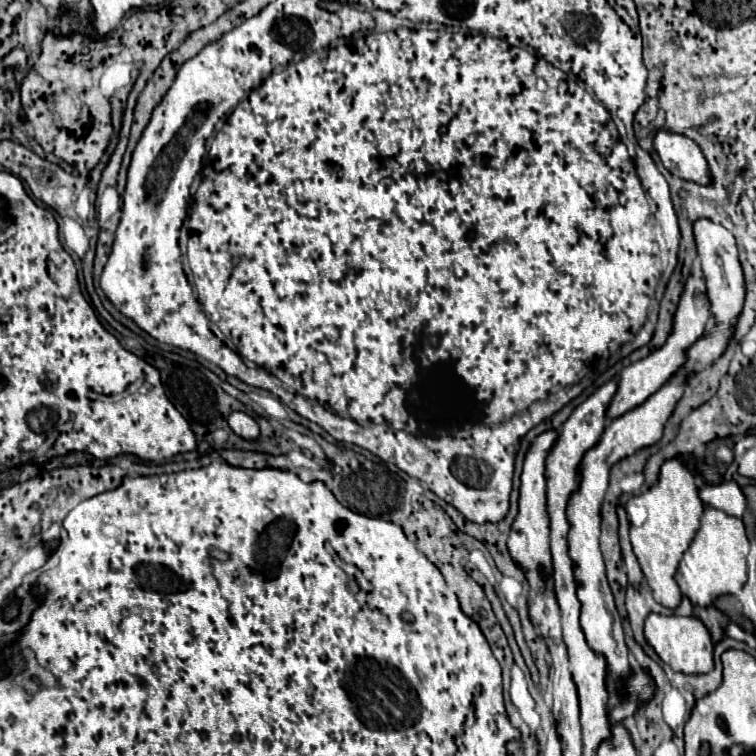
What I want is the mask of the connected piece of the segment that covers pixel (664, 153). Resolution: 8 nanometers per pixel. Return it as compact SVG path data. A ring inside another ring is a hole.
M659 130L655 136L655 152L661 164L677 178L707 186L711 180L709 164L701 148L687 136Z

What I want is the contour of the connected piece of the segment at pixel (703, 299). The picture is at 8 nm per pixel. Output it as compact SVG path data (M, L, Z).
M689 276L687 280L687 286L685 286L685 292L681 296L681 302L679 302L679 308L675 312L675 320L673 320L673 332L671 336L667 338L665 346L661 346L659 350L655 350L653 354L649 354L647 358L623 368L621 376L619 376L619 382L617 382L617 392L615 396L611 398L609 406L607 406L607 418L617 418L633 408L637 408L639 404L643 404L651 394L655 394L673 374L679 372L679 368L685 364L685 354L687 354L687 348L703 336L707 324L709 324L709 318L711 318L711 312L709 312L709 300L707 300L707 294L705 294L705 280L703 278L695 278L695 276Z

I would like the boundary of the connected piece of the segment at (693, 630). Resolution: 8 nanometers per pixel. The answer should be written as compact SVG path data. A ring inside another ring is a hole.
M649 614L645 620L645 638L655 648L657 656L669 664L675 672L683 674L707 674L713 668L713 640L709 630L697 618L685 616L661 616Z

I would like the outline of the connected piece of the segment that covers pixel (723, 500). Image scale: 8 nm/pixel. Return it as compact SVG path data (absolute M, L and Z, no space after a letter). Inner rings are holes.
M721 482L721 484L705 484L699 490L699 498L703 500L705 506L717 508L727 512L729 516L741 518L745 512L745 496L741 488L735 482Z

